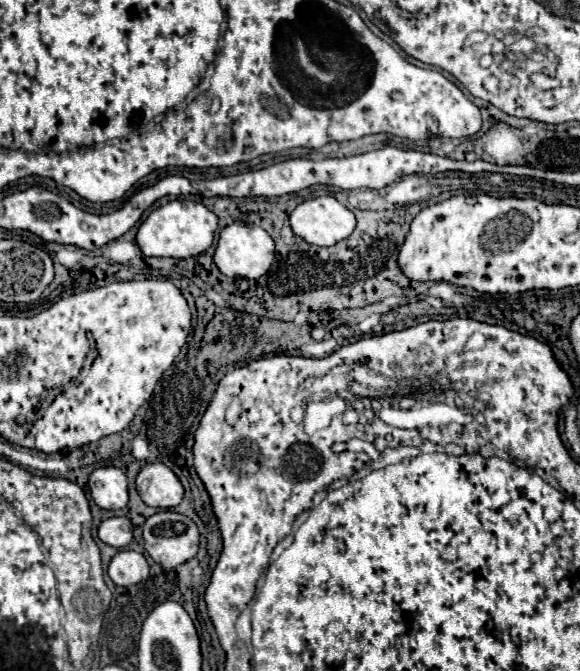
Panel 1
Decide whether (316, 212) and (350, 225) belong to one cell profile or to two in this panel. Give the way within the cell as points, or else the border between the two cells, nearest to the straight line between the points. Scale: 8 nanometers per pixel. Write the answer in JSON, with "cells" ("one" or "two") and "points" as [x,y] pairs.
{"cells":"one","points":[[333,219]]}

